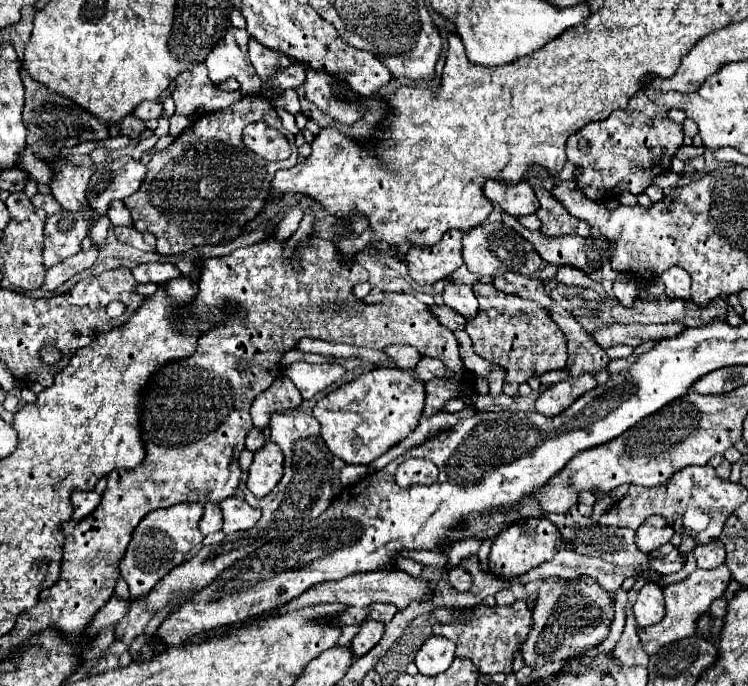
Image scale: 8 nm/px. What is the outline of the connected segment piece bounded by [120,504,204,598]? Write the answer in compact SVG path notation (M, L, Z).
M176 504L170 508L152 510L142 518L142 522L132 534L126 556L120 564L120 572L130 588L130 598L148 594L164 574L168 574L174 566L182 564L186 554L204 540L198 530L198 520L202 518L202 512L202 504Z

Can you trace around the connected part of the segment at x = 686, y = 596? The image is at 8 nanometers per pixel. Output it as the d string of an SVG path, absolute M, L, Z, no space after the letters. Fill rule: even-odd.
M726 562L720 564L720 568L714 570L704 570L704 568L696 568L686 580L676 582L676 584L668 584L664 588L664 596L666 596L666 616L648 628L638 628L638 638L640 644L644 646L646 654L652 656L652 652L656 652L658 648L676 642L680 638L688 638L694 636L694 628L696 628L696 620L700 614L704 614L712 602L720 596L724 596L728 584L732 582L732 572L728 572Z

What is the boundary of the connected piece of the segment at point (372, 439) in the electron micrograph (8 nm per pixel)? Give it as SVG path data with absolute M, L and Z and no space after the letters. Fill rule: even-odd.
M374 368L342 384L334 392L318 400L312 414L320 422L322 426L320 436L324 438L326 446L334 456L342 458L346 464L370 464L376 458L380 458L384 452L388 452L392 446L396 446L418 426L418 420L424 410L424 402L426 402L426 388L420 380L416 380L412 372L400 368Z

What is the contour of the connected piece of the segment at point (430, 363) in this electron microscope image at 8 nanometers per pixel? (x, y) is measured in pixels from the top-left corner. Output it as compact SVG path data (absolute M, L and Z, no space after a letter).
M422 356L422 358L420 358L420 364L416 364L416 368L414 368L414 374L416 374L422 382L428 382L428 380L432 380L432 378L448 376L448 370L444 368L444 364L442 364L440 360Z

